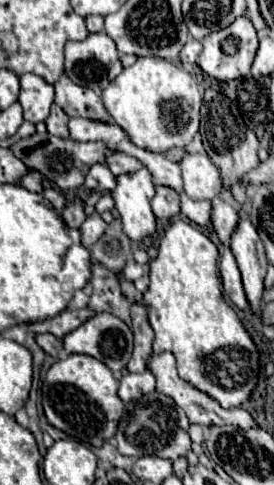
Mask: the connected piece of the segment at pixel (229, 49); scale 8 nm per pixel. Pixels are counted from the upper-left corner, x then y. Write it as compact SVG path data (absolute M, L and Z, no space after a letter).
M238 17L232 25L204 37L202 45L204 49L198 59L198 65L202 67L202 71L206 71L210 77L218 81L232 81L232 79L240 79L250 73L250 67L252 67L252 61L258 49L258 37L256 37L256 29L250 23L250 19Z

